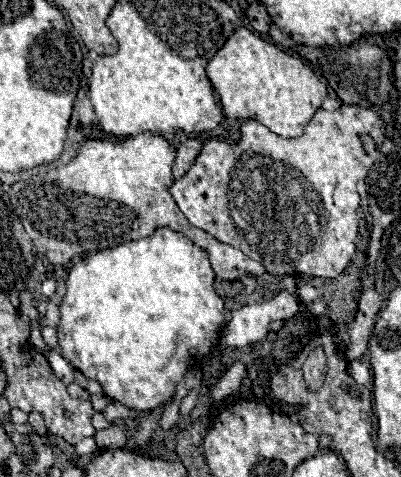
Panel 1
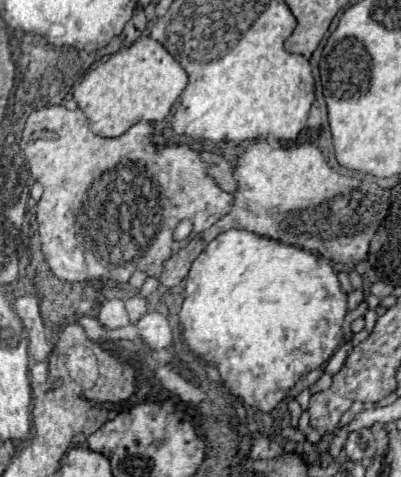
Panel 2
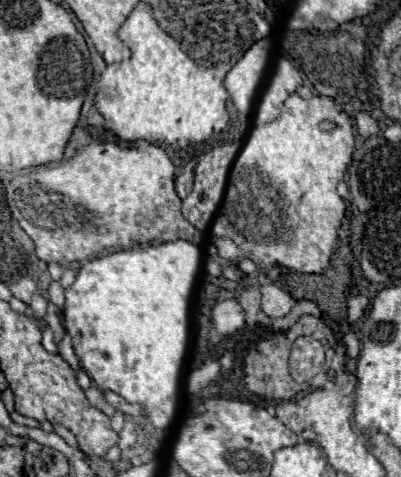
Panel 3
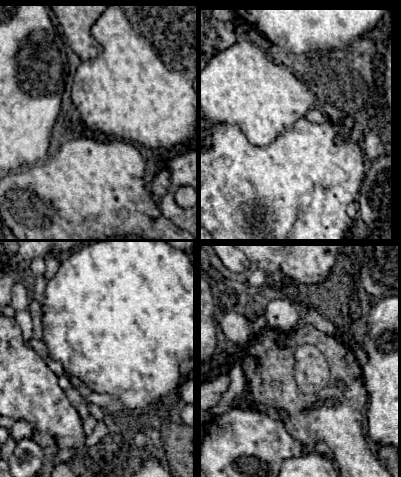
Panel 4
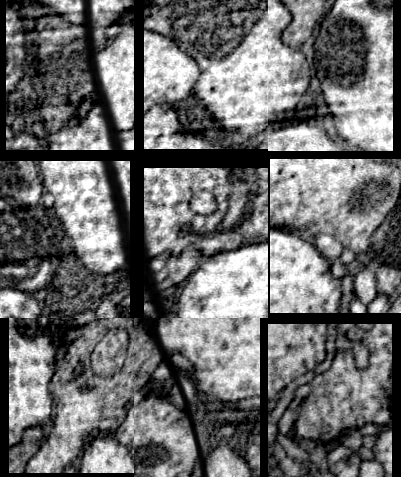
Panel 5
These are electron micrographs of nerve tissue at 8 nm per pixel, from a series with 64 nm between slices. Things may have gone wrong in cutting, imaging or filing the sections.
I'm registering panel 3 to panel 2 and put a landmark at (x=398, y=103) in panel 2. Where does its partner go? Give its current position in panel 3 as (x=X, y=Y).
(x=7, y=101)

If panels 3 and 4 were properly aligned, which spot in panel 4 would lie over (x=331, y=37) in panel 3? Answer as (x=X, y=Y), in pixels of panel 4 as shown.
(x=343, y=58)

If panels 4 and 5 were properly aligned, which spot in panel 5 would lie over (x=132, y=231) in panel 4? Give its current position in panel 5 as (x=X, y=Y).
(x=260, y=237)

